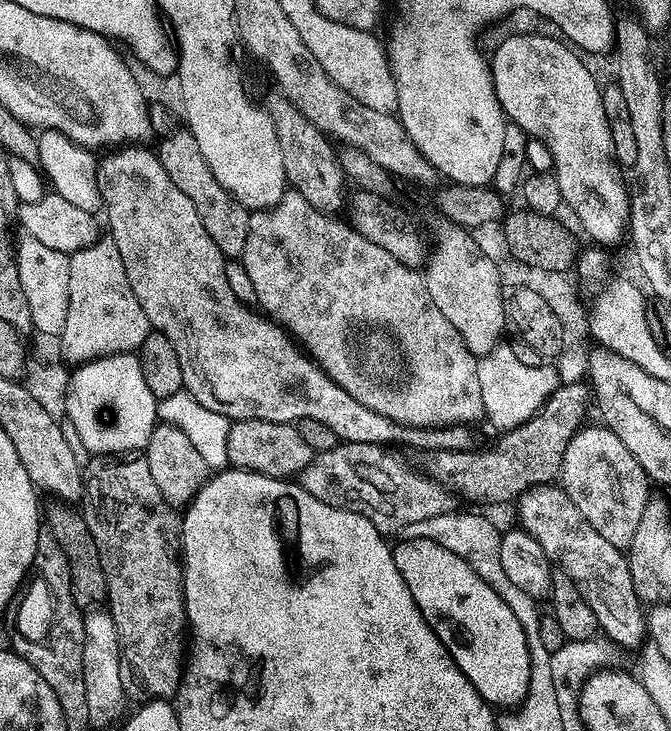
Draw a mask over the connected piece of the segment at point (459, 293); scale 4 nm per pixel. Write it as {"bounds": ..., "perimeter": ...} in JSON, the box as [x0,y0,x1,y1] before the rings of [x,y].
{"bounds":[422,226,506,358],"perimeter":[[[459,226],[445,227],[445,232],[441,234],[440,241],[434,244],[434,251],[426,261],[426,267],[422,275],[424,285],[438,310],[446,317],[446,322],[462,334],[466,346],[472,351],[473,356],[479,358],[490,354],[501,343],[503,332],[506,332],[506,321],[502,310],[502,294],[504,288],[500,284],[500,268],[480,249],[480,244],[475,240],[473,233],[467,228]]]}

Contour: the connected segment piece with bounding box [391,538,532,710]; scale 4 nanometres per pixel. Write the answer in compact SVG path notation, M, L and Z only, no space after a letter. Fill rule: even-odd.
M430 538L397 539L391 545L394 566L398 566L398 574L402 574L402 582L406 582L406 590L414 598L422 618L434 630L434 634L446 646L450 658L456 668L478 690L478 694L486 703L496 710L512 710L526 698L530 686L530 650L526 642L526 634L518 618L514 618L514 610L502 602L502 598L485 580L470 567L454 550L446 550L446 546L438 546L438 542L430 542Z

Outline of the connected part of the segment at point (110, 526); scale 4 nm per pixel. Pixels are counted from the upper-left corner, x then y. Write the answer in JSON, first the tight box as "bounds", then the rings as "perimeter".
{"bounds":[82,454,186,702],"perimeter":[[[96,454],[87,461],[83,469],[84,474],[84,495],[82,497],[82,515],[90,534],[94,534],[94,546],[98,546],[98,558],[102,558],[102,574],[106,574],[106,590],[108,591],[108,602],[106,611],[112,616],[114,626],[117,627],[118,638],[120,639],[121,676],[122,686],[128,698],[136,702],[147,702],[150,700],[163,700],[175,697],[180,685],[180,674],[184,671],[186,659],[186,617],[184,615],[184,591],[182,583],[184,571],[182,569],[182,556],[178,551],[180,543],[180,520],[178,512],[173,505],[162,498],[162,490],[158,490],[154,482],[154,474],[150,474],[147,455],[144,454]]]}

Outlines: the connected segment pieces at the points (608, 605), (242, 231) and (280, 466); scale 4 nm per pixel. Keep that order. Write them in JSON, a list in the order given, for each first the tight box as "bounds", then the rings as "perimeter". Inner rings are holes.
[{"bounds":[519,484,646,649],"perimeter":[[[537,484],[519,497],[519,504],[519,527],[537,540],[559,571],[574,578],[578,590],[582,590],[582,598],[590,602],[590,610],[594,610],[594,618],[598,618],[600,632],[608,635],[620,648],[639,649],[646,640],[646,612],[634,594],[627,555],[606,542],[606,538],[582,518],[582,510],[570,502],[563,487]]]},{"bounds":[158,126,249,258],"perimeter":[[[180,126],[177,132],[169,131],[163,137],[158,155],[162,162],[162,170],[170,174],[170,182],[194,202],[194,210],[198,210],[198,218],[202,218],[202,226],[206,226],[206,234],[214,238],[214,246],[222,250],[225,258],[243,257],[246,250],[246,234],[248,233],[249,209],[243,208],[239,202],[210,174],[210,166],[206,166],[206,158],[202,158],[202,150],[198,150],[198,142],[194,142],[194,134],[187,127]]]},{"bounds":[226,420,314,478],"perimeter":[[[265,420],[235,421],[226,438],[226,454],[231,467],[244,468],[247,472],[257,472],[263,476],[277,478],[299,477],[314,455],[310,446],[306,446],[306,441],[302,439],[296,424]]]}]

